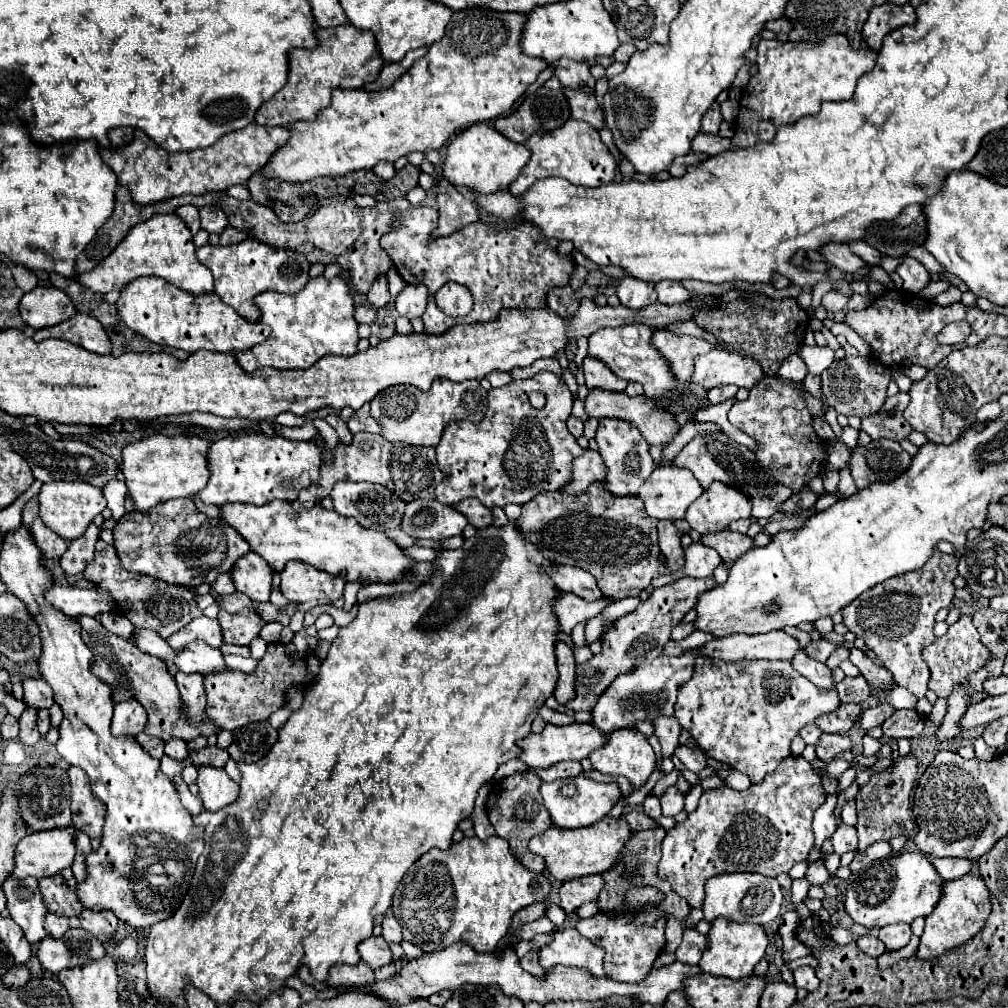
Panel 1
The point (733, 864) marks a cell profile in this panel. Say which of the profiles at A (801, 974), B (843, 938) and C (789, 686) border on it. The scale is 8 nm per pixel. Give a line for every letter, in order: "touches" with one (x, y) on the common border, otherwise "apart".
A: apart
B: apart
C: touches (772, 770)

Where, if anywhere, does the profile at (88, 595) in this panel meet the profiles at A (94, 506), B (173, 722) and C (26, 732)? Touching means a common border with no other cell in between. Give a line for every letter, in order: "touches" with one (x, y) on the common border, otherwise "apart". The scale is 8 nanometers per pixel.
A: apart
B: touches (86, 615)
C: apart

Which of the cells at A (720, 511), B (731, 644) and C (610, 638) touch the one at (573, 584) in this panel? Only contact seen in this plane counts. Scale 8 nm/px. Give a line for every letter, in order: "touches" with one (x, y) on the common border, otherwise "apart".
A: apart
B: apart
C: apart

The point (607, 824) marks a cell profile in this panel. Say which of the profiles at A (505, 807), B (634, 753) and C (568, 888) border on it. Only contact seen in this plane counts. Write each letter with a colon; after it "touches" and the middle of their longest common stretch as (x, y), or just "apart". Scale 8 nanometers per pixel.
A: touches (533, 852)
B: apart
C: touches (582, 877)

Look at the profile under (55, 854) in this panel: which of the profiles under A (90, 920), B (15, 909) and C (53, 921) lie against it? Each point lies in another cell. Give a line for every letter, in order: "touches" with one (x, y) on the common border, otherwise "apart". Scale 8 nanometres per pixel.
A: apart
B: touches (25, 877)
C: apart

